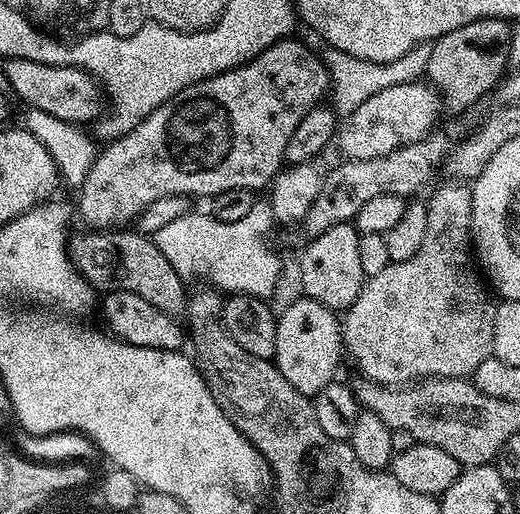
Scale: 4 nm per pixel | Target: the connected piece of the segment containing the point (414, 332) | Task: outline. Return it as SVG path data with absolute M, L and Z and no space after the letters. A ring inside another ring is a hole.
M466 186L463 187L443 187L432 197L431 203L426 204L427 228L425 229L425 241L421 241L421 249L417 249L417 253L412 259L407 259L404 263L391 263L385 269L381 269L381 273L370 276L364 282L357 301L353 301L353 305L348 307L342 316L341 334L346 354L348 356L351 354L351 359L359 366L359 371L363 374L362 378L364 380L384 385L407 385L412 381L425 379L461 379L474 376L477 365L481 365L481 361L492 358L496 304L491 303L492 296L490 294L487 296L483 292L485 283L477 270L476 264L472 260L472 264L467 260L467 251L469 255L469 232L471 230L471 192Z

